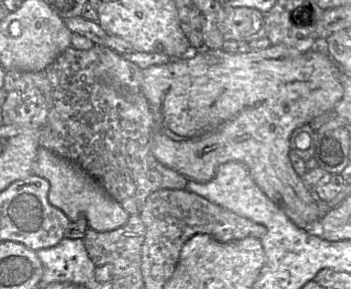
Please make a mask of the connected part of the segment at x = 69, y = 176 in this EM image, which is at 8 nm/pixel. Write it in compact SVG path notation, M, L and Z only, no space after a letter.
M40 146L32 165L33 175L45 178L50 189L49 203L60 209L71 221L84 219L88 228L99 232L124 225L130 215L104 189L74 162Z

